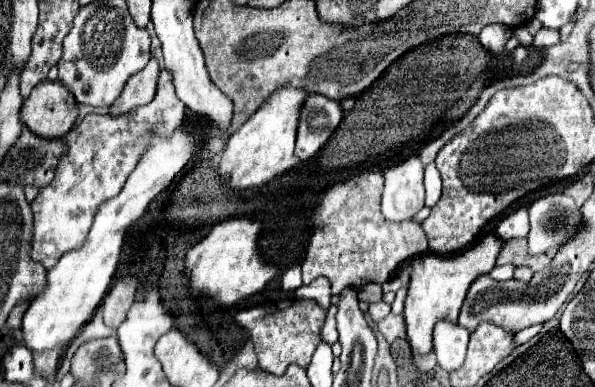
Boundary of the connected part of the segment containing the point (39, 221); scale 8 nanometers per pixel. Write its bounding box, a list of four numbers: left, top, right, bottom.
[32,71,184,269]

